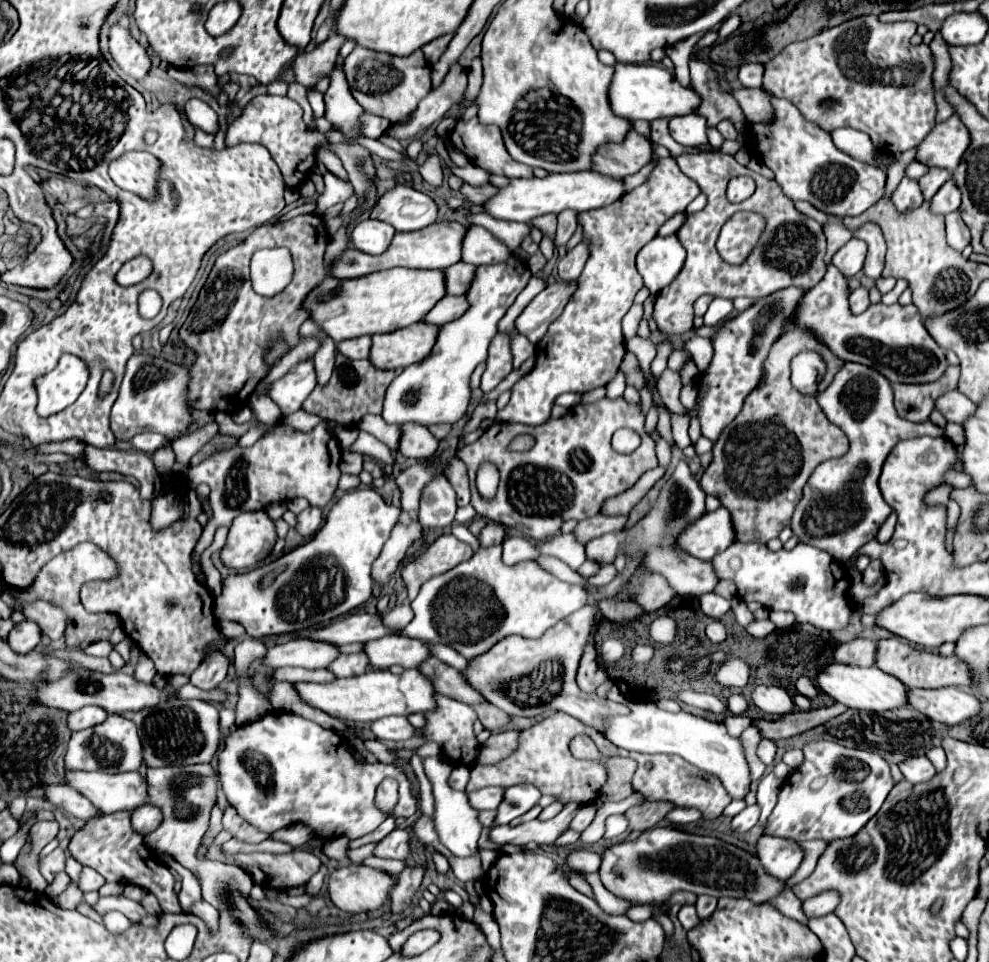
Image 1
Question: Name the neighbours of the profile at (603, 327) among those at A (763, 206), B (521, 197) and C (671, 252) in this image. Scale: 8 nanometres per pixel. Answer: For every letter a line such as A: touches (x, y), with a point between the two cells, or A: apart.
A: touches (687, 175)
B: touches (602, 206)
C: touches (635, 260)

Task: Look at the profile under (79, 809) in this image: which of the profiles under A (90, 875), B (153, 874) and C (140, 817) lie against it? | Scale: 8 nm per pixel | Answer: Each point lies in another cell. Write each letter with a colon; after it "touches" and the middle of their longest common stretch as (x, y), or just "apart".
A: apart
B: touches (92, 819)
C: apart

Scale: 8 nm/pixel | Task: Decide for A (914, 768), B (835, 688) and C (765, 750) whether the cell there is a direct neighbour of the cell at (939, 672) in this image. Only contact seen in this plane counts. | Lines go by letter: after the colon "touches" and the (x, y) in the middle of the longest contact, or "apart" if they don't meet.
A: apart
B: touches (893, 676)
C: apart

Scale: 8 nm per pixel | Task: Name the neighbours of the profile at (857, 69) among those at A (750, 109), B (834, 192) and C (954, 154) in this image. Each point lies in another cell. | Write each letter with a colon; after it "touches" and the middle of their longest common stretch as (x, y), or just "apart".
A: touches (766, 91)
B: touches (802, 114)
C: touches (927, 135)

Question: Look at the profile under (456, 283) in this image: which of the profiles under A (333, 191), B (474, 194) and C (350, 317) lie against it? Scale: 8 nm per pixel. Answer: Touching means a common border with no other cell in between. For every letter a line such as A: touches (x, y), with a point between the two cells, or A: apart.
A: apart
B: apart
C: touches (444, 282)

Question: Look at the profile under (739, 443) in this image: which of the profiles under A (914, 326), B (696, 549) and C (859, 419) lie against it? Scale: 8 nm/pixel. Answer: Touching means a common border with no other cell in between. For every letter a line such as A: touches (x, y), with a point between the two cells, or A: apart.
A: touches (819, 339)
B: touches (730, 521)
C: touches (824, 460)

